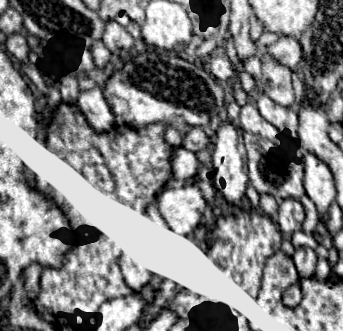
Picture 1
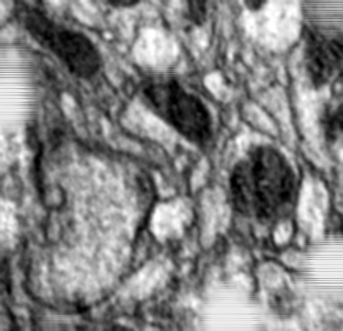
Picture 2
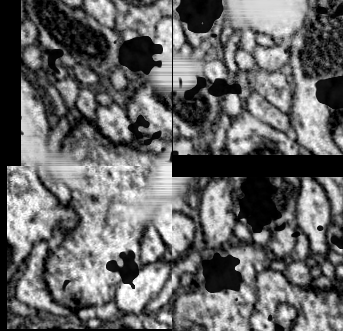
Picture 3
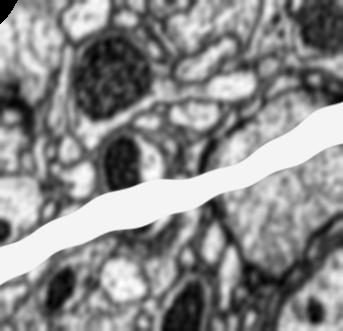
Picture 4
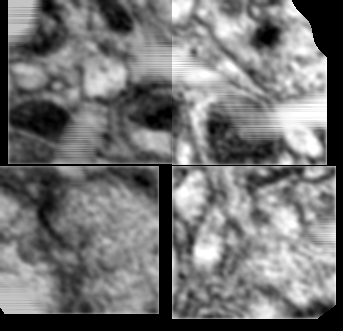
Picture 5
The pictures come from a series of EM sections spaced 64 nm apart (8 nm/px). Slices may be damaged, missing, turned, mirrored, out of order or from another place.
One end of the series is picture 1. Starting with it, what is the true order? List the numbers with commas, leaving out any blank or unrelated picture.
1, 3, 2, 5, 4

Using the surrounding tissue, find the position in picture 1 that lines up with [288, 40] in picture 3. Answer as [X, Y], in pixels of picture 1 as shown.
[294, 39]

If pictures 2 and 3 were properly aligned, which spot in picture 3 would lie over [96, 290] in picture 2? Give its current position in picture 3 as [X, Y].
[103, 288]

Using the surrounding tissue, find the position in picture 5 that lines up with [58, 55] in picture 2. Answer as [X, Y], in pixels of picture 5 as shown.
[24, 129]

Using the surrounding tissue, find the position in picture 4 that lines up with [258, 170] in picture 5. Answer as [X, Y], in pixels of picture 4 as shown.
[154, 57]

